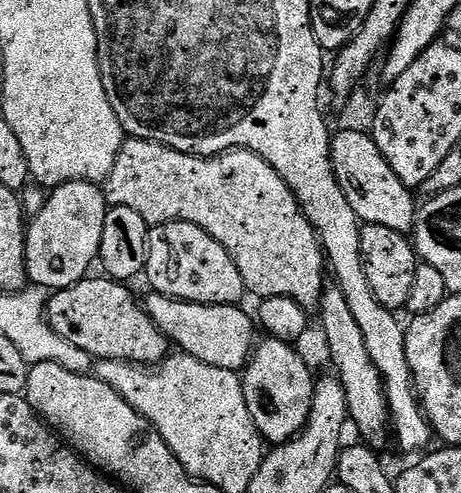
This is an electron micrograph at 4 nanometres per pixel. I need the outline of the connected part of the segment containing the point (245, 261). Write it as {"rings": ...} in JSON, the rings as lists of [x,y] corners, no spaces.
{"rings":[[[128,138],[117,153],[113,173],[109,173],[105,184],[105,194],[110,206],[134,209],[149,225],[188,223],[205,229],[213,241],[225,245],[225,253],[233,257],[233,265],[237,265],[237,273],[241,273],[244,288],[255,297],[293,297],[293,301],[305,308],[318,308],[325,286],[323,248],[289,185],[285,185],[282,177],[260,155],[237,150],[202,159],[200,155],[186,155],[153,141]]]}

